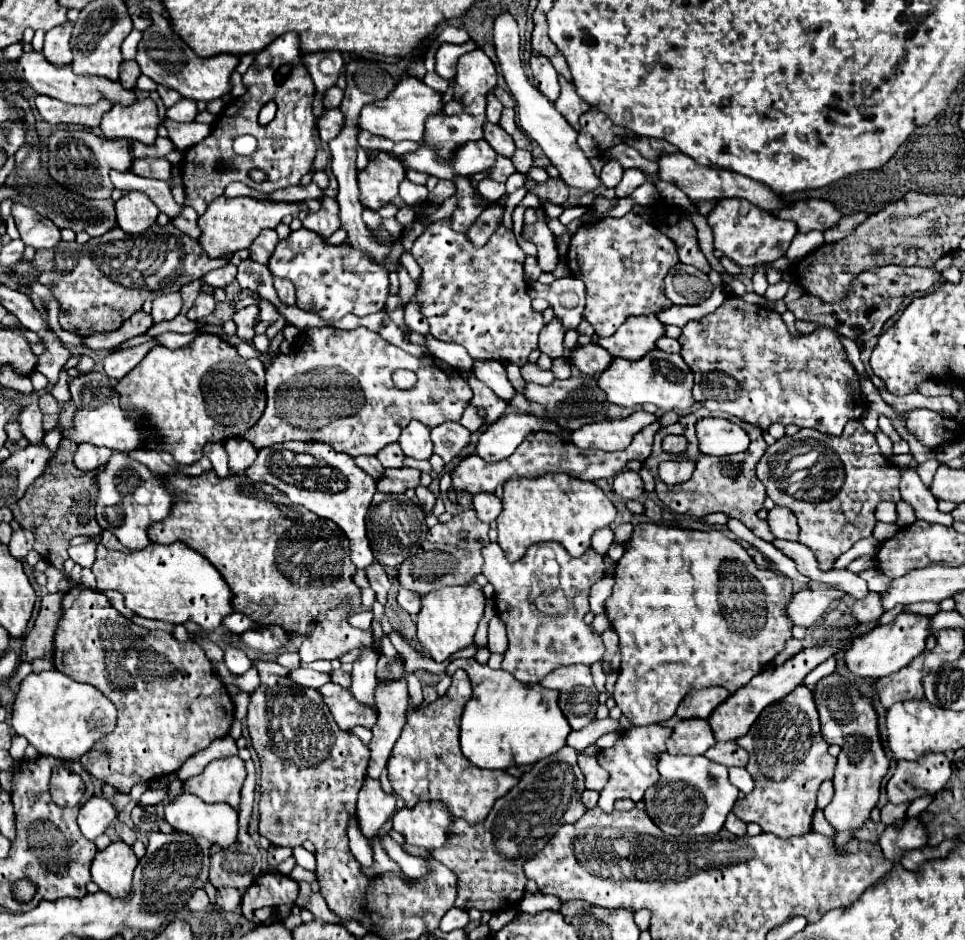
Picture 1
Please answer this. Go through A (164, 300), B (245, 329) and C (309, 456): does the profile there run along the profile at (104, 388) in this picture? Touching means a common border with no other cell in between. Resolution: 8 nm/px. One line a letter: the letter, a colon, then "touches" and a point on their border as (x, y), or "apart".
A: apart
B: apart
C: apart

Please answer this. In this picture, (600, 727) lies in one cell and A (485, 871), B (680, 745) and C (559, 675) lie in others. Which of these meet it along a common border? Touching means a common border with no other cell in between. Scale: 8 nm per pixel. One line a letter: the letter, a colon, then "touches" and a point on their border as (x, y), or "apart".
A: touches (573, 748)
B: apart
C: touches (584, 726)

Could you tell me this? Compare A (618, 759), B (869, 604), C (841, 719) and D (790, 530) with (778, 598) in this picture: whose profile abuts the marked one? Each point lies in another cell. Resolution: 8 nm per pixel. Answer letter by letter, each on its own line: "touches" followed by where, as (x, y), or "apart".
A: touches (647, 724)
B: apart
C: apart
D: apart

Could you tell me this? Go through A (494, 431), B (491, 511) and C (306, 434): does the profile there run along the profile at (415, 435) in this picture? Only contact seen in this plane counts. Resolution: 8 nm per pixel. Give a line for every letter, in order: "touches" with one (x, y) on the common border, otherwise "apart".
A: apart
B: apart
C: touches (409, 423)

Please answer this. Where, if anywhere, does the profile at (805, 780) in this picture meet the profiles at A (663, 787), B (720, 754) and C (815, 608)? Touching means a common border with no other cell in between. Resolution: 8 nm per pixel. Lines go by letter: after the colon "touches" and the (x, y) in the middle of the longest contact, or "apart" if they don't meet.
A: touches (735, 803)
B: touches (745, 750)
C: apart

